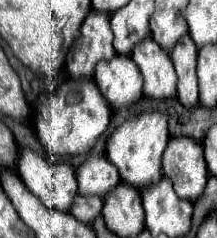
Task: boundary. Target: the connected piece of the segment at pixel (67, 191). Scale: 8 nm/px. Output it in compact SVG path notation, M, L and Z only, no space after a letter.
M21 149L17 159L17 175L47 207L55 211L69 211L77 197L75 169L67 163L49 165L39 153Z

